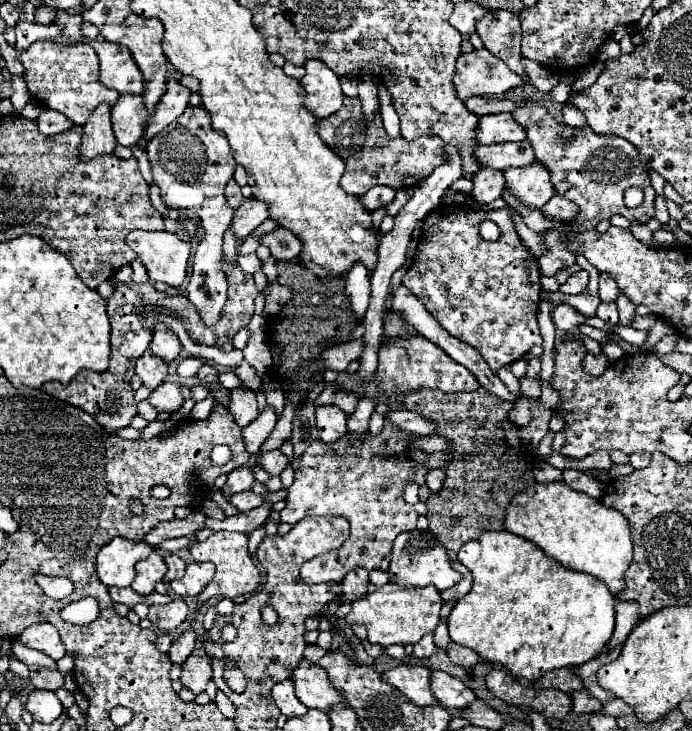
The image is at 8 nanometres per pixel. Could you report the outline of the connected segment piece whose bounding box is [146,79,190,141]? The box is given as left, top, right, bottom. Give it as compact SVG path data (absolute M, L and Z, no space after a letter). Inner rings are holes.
M170 79L166 83L166 91L162 99L158 101L158 107L154 109L154 123L146 127L146 141L150 141L156 133L160 133L166 125L170 125L174 119L180 117L188 107L188 99L190 99L190 91L178 81Z

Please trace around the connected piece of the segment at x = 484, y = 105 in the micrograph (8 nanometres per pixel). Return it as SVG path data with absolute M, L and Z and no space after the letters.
M474 97L464 101L474 115L490 115L490 113L502 113L502 111L514 111L518 105L510 99L500 99L500 97Z

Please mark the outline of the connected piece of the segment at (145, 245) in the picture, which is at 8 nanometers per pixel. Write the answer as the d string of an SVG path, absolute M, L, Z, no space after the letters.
M132 231L126 243L144 263L150 281L180 287L186 279L190 245L168 231Z

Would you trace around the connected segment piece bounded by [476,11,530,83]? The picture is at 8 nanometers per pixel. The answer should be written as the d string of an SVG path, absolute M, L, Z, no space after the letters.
M488 11L476 23L476 31L488 51L498 55L514 73L530 83L524 65L520 63L520 21L510 11Z

